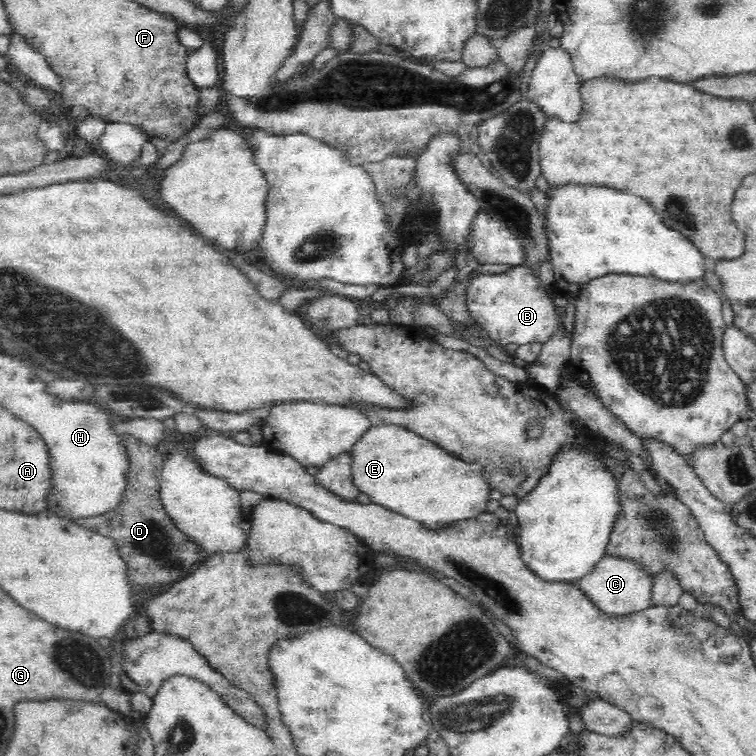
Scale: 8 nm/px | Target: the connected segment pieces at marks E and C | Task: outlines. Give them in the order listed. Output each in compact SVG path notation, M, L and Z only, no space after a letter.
M382 423L378 426L371 426L364 436L356 444L351 448L351 465L352 465L352 478L354 484L359 488L360 491L364 492L364 494L368 494L372 503L380 504L384 508L390 508L390 510L394 510L398 514L402 514L406 516L406 518L414 518L414 520L418 520L423 522L428 528L432 530L438 530L440 528L445 527L446 525L456 522L456 520L468 520L474 518L475 516L484 513L486 510L486 504L490 502L490 493L491 493L491 484L485 480L483 472L485 468L480 466L477 462L466 462L459 454L452 454L449 450L443 450L441 446L438 446L435 442L412 432L410 429L406 429L404 427L398 426L397 424L386 424Z
M606 554L602 557L594 571L578 581L578 587L602 612L607 612L607 614L630 614L630 612L644 610L653 604L654 576L644 569L644 565L622 559L621 556L615 554Z

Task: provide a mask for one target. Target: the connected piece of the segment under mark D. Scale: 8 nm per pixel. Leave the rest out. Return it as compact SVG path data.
M125 435L125 445L131 465L127 474L127 489L121 503L112 512L77 519L77 523L115 540L122 559L128 566L130 584L174 584L176 580L182 580L190 572L194 572L196 562L203 561L208 555L199 544L187 538L164 510L160 496L161 474L165 463L162 454L132 435Z

